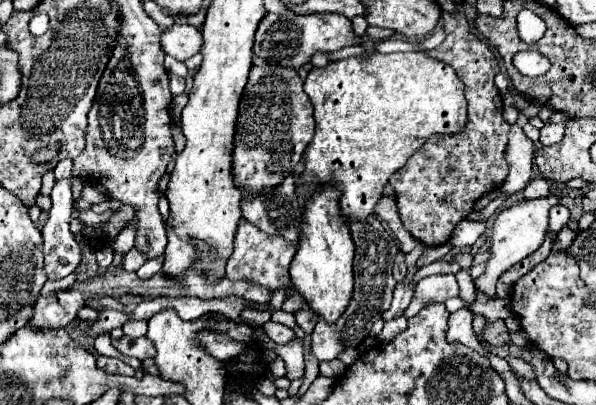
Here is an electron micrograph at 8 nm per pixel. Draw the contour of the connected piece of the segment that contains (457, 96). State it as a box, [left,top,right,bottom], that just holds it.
[302,52,466,220]

